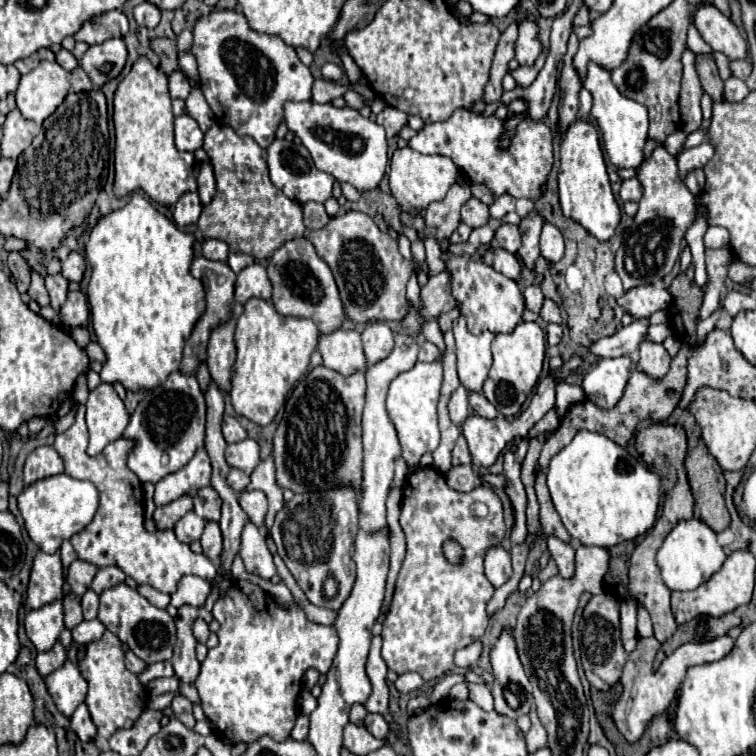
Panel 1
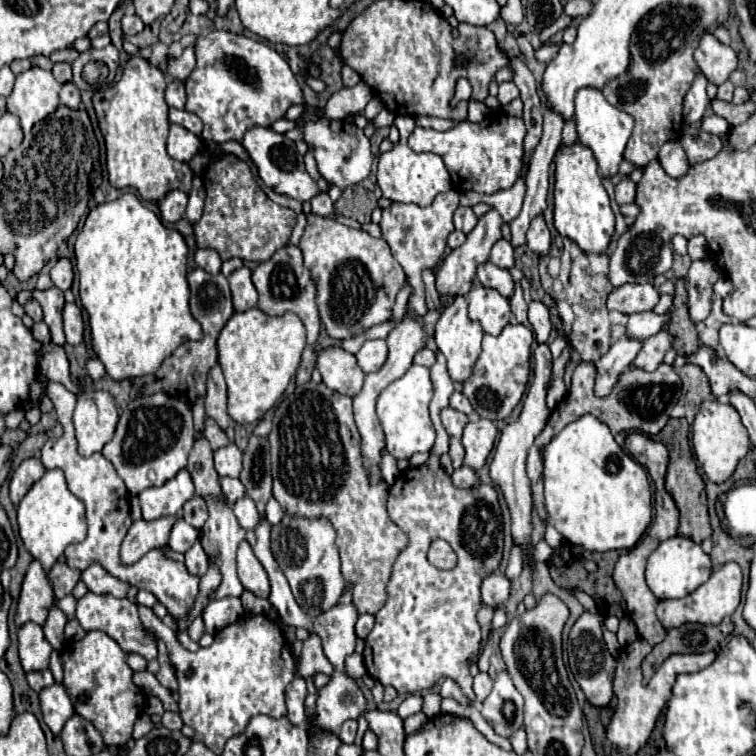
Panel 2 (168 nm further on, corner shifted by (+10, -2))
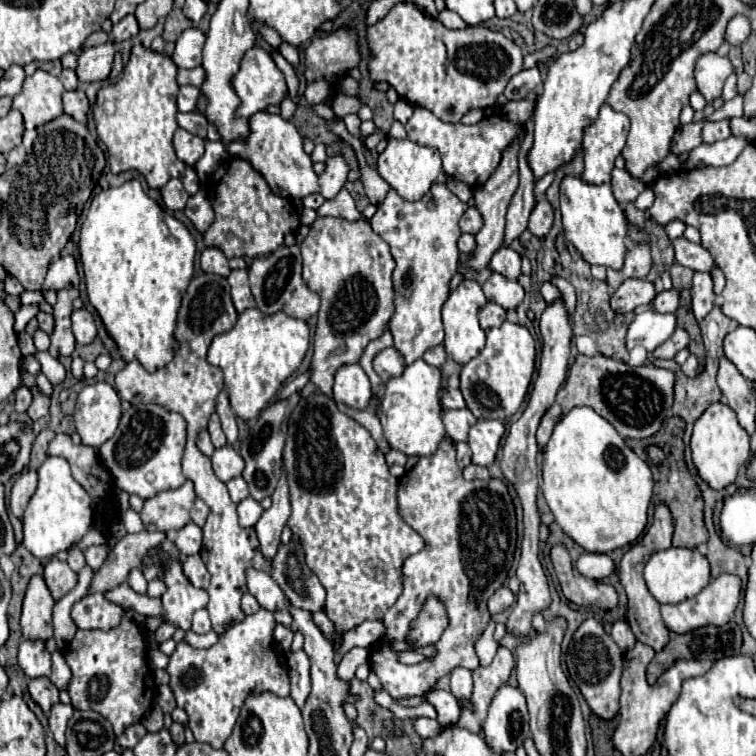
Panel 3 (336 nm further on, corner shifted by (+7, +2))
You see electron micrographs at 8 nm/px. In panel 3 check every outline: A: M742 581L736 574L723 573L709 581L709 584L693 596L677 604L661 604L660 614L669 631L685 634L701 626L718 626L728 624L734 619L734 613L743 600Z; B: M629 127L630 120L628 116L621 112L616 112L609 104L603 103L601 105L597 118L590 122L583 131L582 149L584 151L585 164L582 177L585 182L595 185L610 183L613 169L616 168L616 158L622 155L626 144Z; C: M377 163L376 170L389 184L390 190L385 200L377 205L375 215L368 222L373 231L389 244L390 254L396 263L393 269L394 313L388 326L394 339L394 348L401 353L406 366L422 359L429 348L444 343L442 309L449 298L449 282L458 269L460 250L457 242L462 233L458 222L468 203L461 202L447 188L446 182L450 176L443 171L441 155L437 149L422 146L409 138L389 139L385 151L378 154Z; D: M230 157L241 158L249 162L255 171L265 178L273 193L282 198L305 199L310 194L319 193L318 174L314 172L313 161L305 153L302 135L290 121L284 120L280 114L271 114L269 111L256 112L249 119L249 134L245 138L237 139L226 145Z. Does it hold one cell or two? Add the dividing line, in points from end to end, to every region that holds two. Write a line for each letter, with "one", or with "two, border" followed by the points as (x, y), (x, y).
A: one
B: one
C: two, border (445, 184), (435, 183), (419, 199), (415, 200), (406, 199), (394, 189), (390, 189)
D: one

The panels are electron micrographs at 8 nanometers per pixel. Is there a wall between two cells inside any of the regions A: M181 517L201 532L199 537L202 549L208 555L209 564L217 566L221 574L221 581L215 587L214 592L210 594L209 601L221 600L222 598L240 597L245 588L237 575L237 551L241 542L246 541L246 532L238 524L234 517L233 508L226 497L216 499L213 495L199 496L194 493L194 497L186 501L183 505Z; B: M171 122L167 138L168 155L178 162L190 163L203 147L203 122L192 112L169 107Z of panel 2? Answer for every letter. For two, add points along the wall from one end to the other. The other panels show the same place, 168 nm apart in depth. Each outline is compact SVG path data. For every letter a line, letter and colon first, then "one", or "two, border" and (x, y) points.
A: two, border (204, 497), (208, 516), (199, 530)
B: two, border (171, 124), (181, 125), (200, 137)

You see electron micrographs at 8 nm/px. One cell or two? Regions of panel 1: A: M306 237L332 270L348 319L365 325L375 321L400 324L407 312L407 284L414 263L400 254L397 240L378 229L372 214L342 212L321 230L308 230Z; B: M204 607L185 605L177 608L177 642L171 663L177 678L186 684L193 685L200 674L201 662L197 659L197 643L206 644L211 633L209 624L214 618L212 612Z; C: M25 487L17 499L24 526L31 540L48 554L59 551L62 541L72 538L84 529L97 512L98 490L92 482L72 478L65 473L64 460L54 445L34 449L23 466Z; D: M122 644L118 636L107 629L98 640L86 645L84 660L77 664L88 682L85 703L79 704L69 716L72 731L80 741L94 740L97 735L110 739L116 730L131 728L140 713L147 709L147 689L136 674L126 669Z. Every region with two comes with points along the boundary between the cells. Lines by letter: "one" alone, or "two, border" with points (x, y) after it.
A: one
B: two, border (208, 625), (200, 617), (192, 623), (192, 634), (197, 642)
C: two, border (65, 473), (48, 475), (36, 479), (25, 486)
D: two, border (85, 703), (91, 719), (97, 734)

